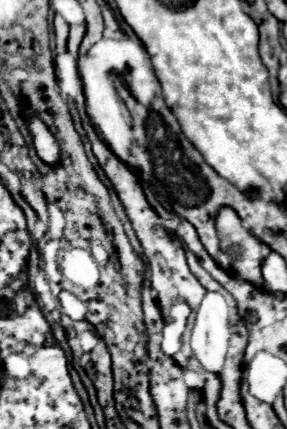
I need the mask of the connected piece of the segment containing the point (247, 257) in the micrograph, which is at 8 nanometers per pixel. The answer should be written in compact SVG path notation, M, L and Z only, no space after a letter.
M230 206L218 210L216 230L220 248L232 258L232 270L236 272L236 276L252 282L254 286L262 286L260 266L262 260L270 254L270 248L242 226L240 216Z

